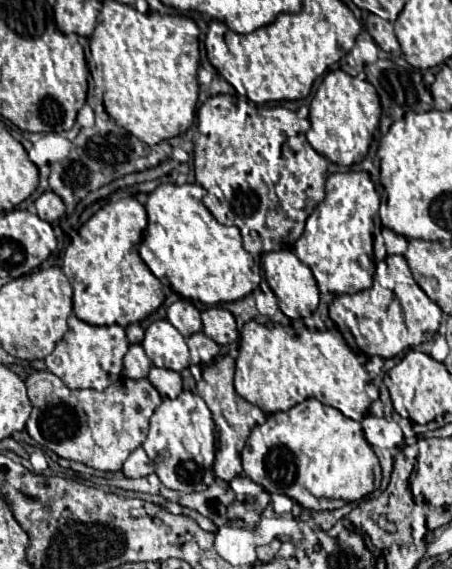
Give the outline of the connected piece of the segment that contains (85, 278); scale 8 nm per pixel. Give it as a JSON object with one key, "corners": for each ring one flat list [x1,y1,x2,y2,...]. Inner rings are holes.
{"corners":[[126,196,118,201,104,205,98,213,94,213,86,223,78,229,76,237,71,239,62,257,62,271,74,287,74,313,78,319,90,325,130,325,144,321,150,313,154,313,165,300,164,286,146,267,142,257,138,255,138,243,144,237,146,229,146,209,138,203,135,196]]}

